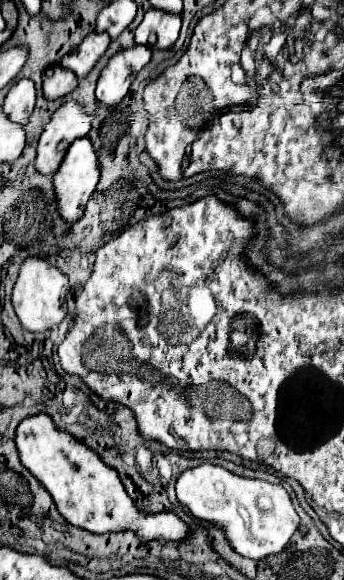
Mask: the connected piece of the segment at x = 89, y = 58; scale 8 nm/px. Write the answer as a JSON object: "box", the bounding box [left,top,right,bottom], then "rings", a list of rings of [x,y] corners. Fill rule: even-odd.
{"box":[61,32,111,78],"rings":[[[91,32],[81,40],[81,44],[71,54],[67,54],[61,60],[61,66],[75,72],[77,78],[83,78],[89,74],[89,70],[95,66],[95,62],[103,56],[109,42],[111,42],[111,38],[107,32],[101,32],[101,34]]]}

